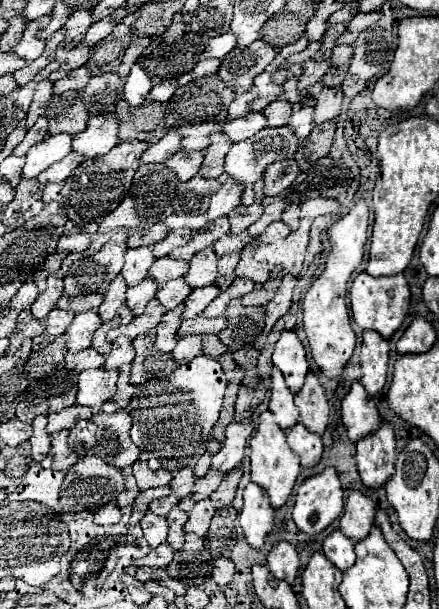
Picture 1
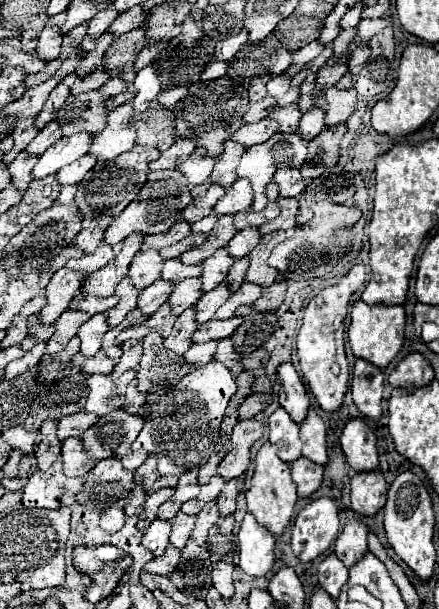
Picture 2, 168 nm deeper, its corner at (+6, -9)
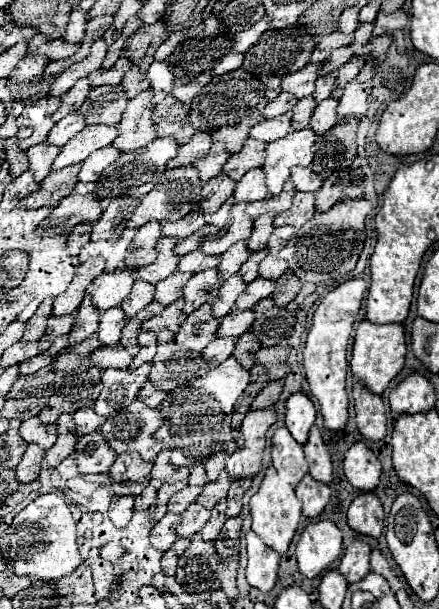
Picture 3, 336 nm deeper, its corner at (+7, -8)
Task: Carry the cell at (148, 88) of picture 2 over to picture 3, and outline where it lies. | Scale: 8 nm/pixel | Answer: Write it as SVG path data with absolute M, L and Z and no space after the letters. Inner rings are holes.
M153 61L147 77L151 81L151 89L153 89L153 103L161 103L161 99L165 99L171 91L173 91L173 81L175 81L175 71L171 67L169 61Z

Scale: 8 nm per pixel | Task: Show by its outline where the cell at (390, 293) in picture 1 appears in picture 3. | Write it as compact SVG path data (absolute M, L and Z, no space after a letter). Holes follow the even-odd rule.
M367 319L361 321L355 333L355 345L351 353L351 371L355 381L363 383L371 393L383 395L389 383L401 373L405 365L405 353L407 353L407 343L405 343L403 325L395 325L395 323L375 325L369 323Z

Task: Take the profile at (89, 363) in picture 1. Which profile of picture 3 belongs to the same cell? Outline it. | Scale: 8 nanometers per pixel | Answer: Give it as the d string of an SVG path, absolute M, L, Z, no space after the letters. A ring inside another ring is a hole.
M121 343L99 347L95 353L91 353L91 359L93 359L93 365L97 365L101 369L109 369L109 367L127 369L129 363L133 361L133 357L123 349Z

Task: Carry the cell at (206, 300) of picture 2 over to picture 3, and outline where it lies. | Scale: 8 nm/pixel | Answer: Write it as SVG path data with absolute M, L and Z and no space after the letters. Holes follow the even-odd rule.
M241 275L229 277L229 279L221 285L221 291L219 291L219 295L217 295L215 303L213 303L213 315L225 317L225 315L233 309L237 297L245 291L245 287L247 287L247 285L243 283Z

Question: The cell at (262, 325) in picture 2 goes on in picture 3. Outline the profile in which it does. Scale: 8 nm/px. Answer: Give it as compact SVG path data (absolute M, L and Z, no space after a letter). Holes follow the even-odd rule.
M263 299L255 307L255 323L251 327L251 333L261 339L263 347L271 347L287 339L297 323L295 313L287 307L279 307L273 303L273 299Z

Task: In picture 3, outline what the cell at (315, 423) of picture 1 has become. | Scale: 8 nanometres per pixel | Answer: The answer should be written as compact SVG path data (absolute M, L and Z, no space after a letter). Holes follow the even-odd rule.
M313 427L311 435L309 435L309 441L305 443L305 457L307 457L307 463L311 467L311 477L319 483L325 483L329 485L333 481L333 467L331 467L331 457L329 457L329 451L327 451L327 445L323 443L321 439L321 433L317 427Z

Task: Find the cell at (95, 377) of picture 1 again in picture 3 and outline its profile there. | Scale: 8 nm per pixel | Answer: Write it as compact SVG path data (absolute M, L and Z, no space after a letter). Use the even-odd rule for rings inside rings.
M141 365L137 371L127 369L105 369L101 383L103 391L97 397L93 409L99 415L109 417L115 411L121 411L129 407L131 401L135 401L139 389L149 379L149 365Z

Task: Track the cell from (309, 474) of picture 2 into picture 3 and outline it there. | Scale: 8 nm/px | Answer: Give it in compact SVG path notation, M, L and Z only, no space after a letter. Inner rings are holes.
M307 475L295 487L295 493L297 493L299 501L303 503L303 515L311 517L311 519L319 517L331 499L331 489L325 487L323 483L317 483L311 475Z

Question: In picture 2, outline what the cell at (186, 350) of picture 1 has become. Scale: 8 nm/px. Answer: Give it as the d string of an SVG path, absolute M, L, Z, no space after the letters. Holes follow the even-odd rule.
M202 342L202 344L194 344L194 346L184 354L184 360L186 360L192 368L204 366L204 364L208 364L208 362L212 360L214 346L216 346L216 342Z

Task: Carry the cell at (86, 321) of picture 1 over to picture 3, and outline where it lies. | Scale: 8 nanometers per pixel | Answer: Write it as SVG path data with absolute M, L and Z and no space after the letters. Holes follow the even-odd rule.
M113 307L101 313L101 323L99 323L99 341L103 345L113 345L121 339L121 331L123 327L129 323L129 317L125 315L125 311L121 307Z

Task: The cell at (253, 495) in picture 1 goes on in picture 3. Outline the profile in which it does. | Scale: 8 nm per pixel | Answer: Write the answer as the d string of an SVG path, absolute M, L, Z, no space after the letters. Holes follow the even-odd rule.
M253 531L247 533L247 581L251 587L259 589L261 593L269 593L277 583L277 569L279 569L279 555L273 553L265 543L253 535Z

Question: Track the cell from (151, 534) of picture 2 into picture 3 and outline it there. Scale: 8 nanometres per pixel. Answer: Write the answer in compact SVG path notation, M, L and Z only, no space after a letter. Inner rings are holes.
M167 513L161 521L155 523L153 531L151 531L151 545L161 549L161 551L169 551L171 545L177 539L175 527L181 523L181 515L177 513Z

